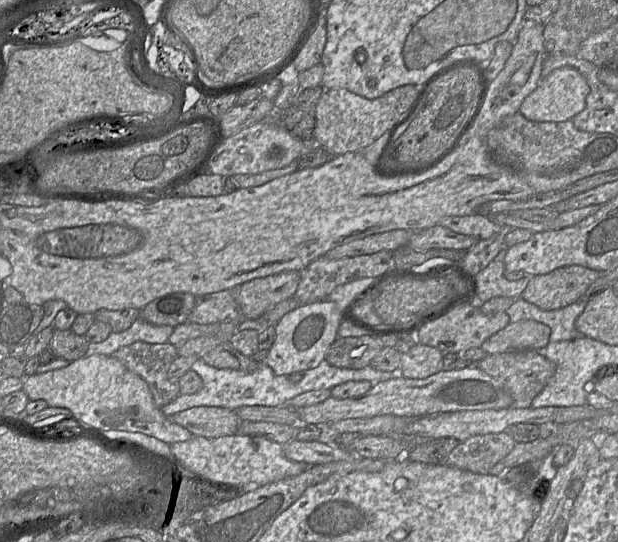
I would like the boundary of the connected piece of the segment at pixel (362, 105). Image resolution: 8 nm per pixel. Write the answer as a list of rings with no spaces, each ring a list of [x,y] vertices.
[[[412,84],[397,87],[381,97],[367,99],[347,89],[324,89],[315,110],[314,141],[325,147],[330,153],[345,154],[361,152],[365,147],[380,138],[418,99],[421,86]]]

